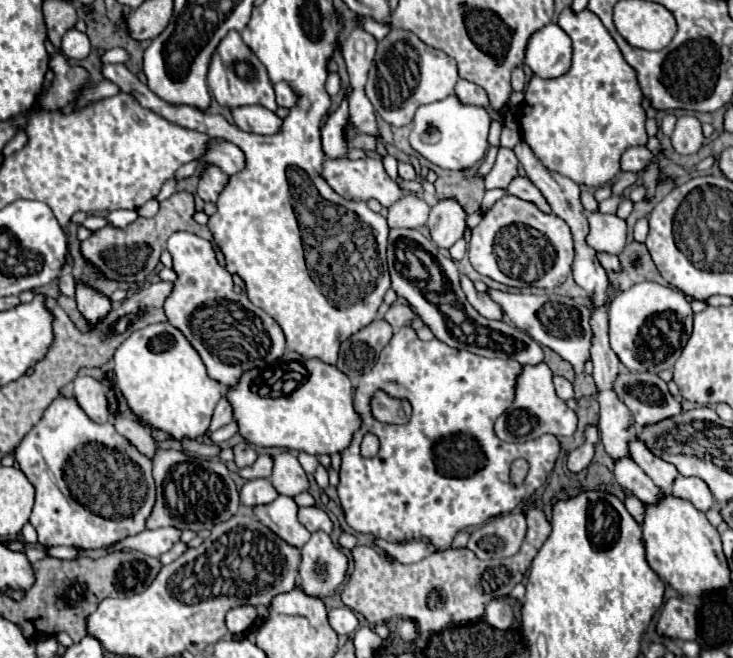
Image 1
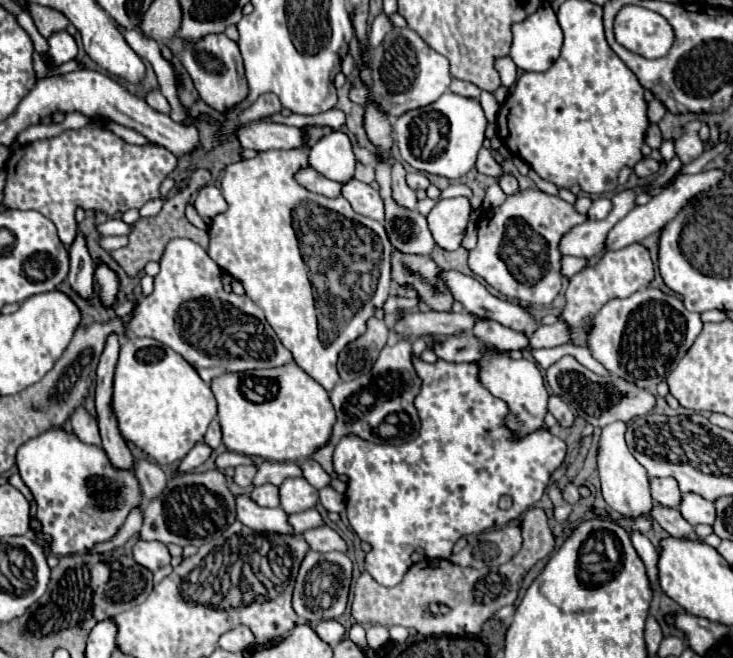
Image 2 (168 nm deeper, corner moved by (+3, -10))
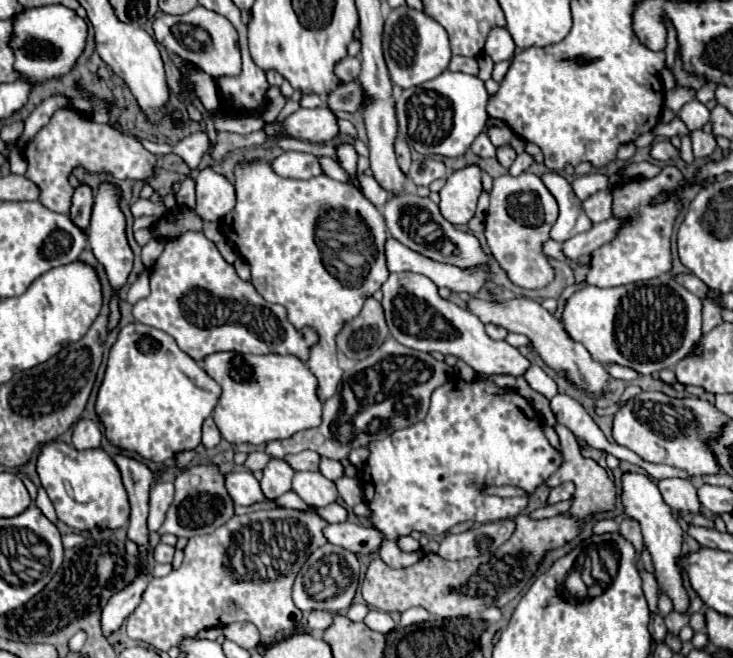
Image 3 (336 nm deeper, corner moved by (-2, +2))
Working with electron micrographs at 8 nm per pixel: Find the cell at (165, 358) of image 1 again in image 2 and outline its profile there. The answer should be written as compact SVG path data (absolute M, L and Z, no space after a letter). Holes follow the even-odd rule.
M127 338L121 344L121 354L115 368L111 410L123 438L133 442L149 460L165 466L183 460L185 454L203 440L209 422L217 416L217 402L209 384L199 380L199 374L175 350L153 338Z

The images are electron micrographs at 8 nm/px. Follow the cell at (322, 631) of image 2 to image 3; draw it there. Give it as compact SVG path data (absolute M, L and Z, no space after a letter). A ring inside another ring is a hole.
M310 612L308 616L308 626L312 628L314 634L322 634L324 630L328 630L332 626L334 618L330 612Z

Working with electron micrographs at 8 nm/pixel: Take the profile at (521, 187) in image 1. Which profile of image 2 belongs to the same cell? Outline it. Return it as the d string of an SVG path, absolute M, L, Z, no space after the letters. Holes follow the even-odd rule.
M503 174L503 176L499 178L499 186L503 188L505 194L515 194L515 192L519 192L519 184L517 184L515 176L511 176L511 174Z

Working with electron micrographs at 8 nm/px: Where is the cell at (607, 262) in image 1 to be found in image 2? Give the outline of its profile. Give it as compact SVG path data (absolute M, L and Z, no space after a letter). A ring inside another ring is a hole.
M565 256L565 258L561 260L561 274L569 278L569 276L577 274L579 270L583 270L585 266L587 266L587 260L575 258L575 256Z

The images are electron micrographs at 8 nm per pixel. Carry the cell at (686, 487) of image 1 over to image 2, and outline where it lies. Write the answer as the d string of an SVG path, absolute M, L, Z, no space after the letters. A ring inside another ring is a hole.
M683 494L679 512L691 526L715 522L715 504L709 500L703 500L701 496L695 496L695 494Z

